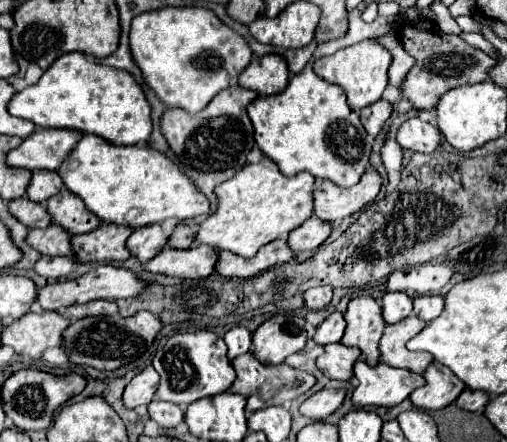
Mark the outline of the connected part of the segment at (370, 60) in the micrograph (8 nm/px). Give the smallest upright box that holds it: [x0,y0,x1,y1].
[312,39,392,113]

